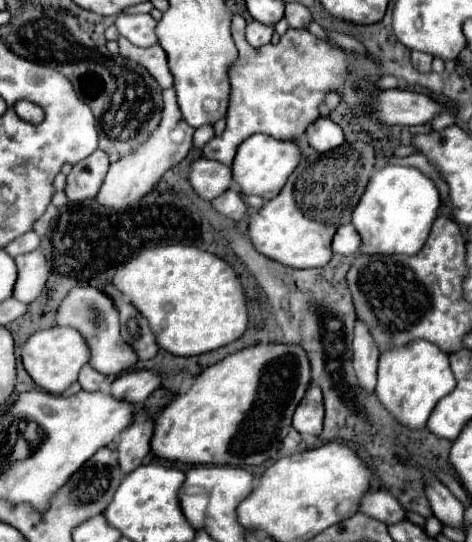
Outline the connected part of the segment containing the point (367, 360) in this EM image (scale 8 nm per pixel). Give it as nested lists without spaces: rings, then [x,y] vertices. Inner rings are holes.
[[[356,319],[354,323],[354,371],[360,385],[366,391],[374,391],[376,387],[376,365],[378,365],[380,349],[366,325]]]

